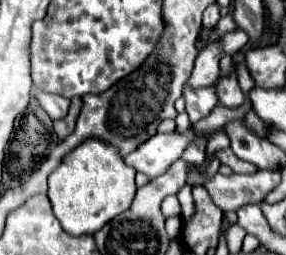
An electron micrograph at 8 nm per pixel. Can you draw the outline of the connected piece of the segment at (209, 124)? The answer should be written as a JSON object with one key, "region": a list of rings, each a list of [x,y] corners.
{"region":[[[246,101],[246,105],[242,105],[240,109],[228,109],[228,107],[220,105],[206,119],[200,119],[200,123],[194,125],[194,129],[200,131],[202,137],[206,137],[206,131],[216,131],[216,129],[224,127],[232,119],[242,119],[248,109],[250,109],[250,101]]]}

